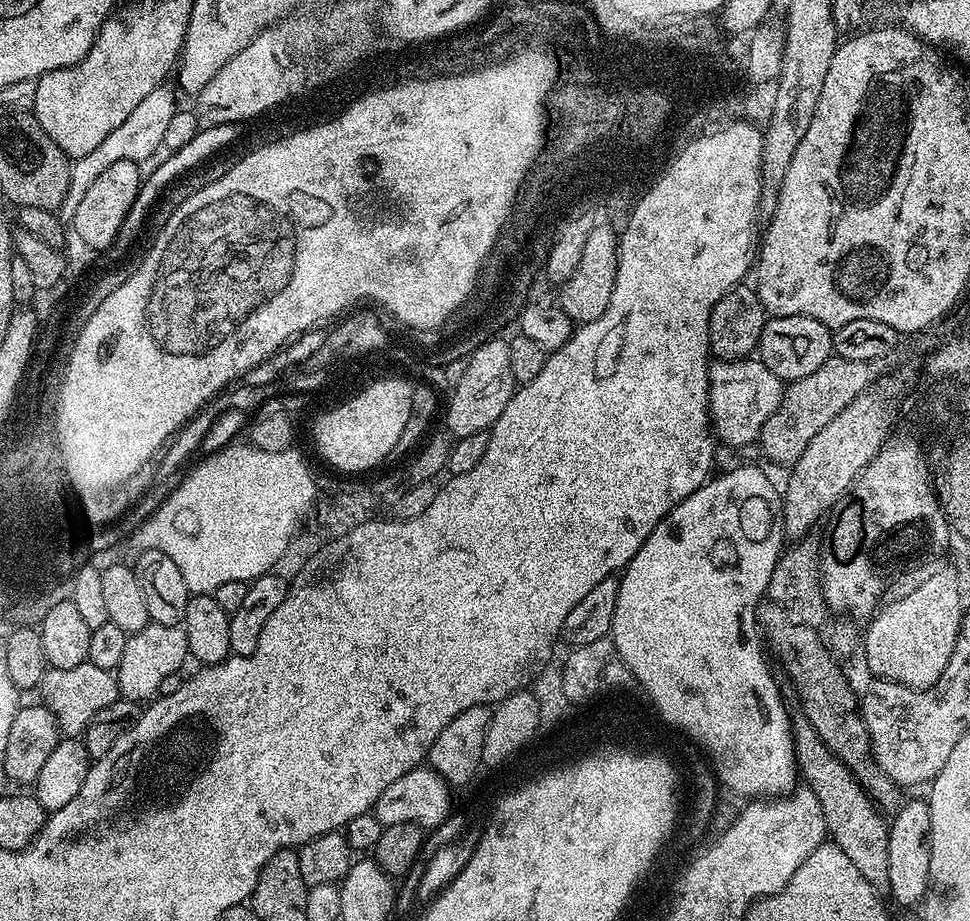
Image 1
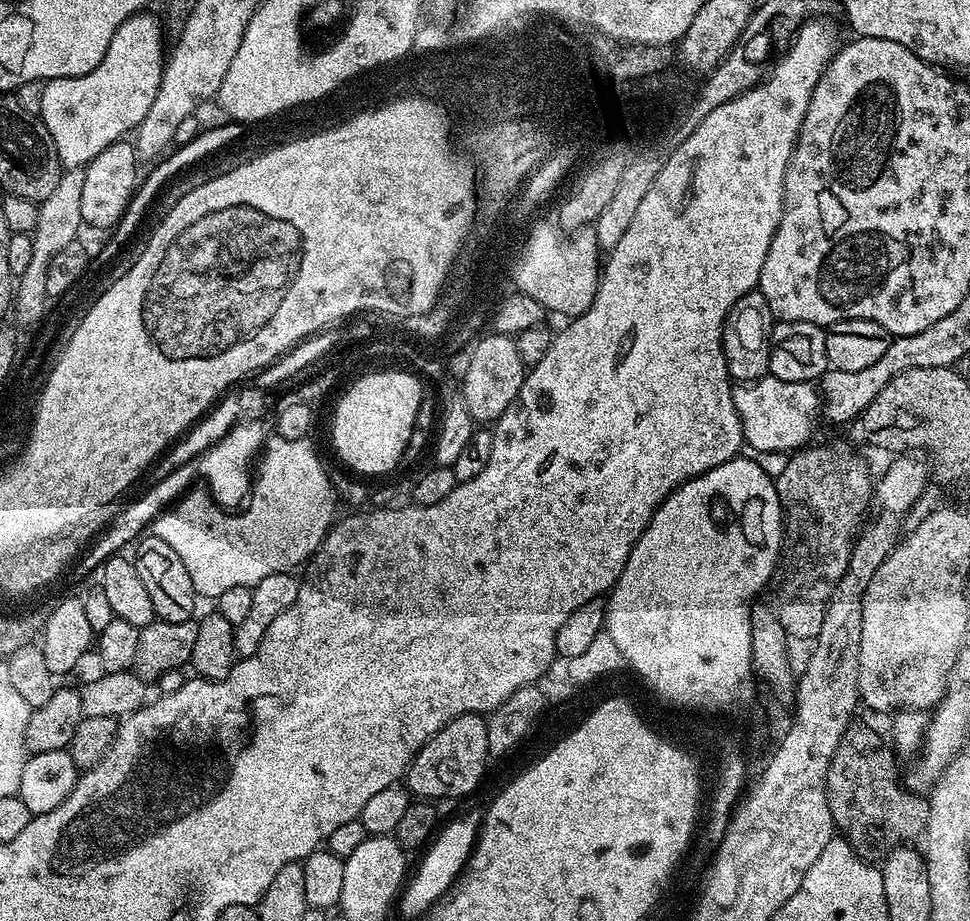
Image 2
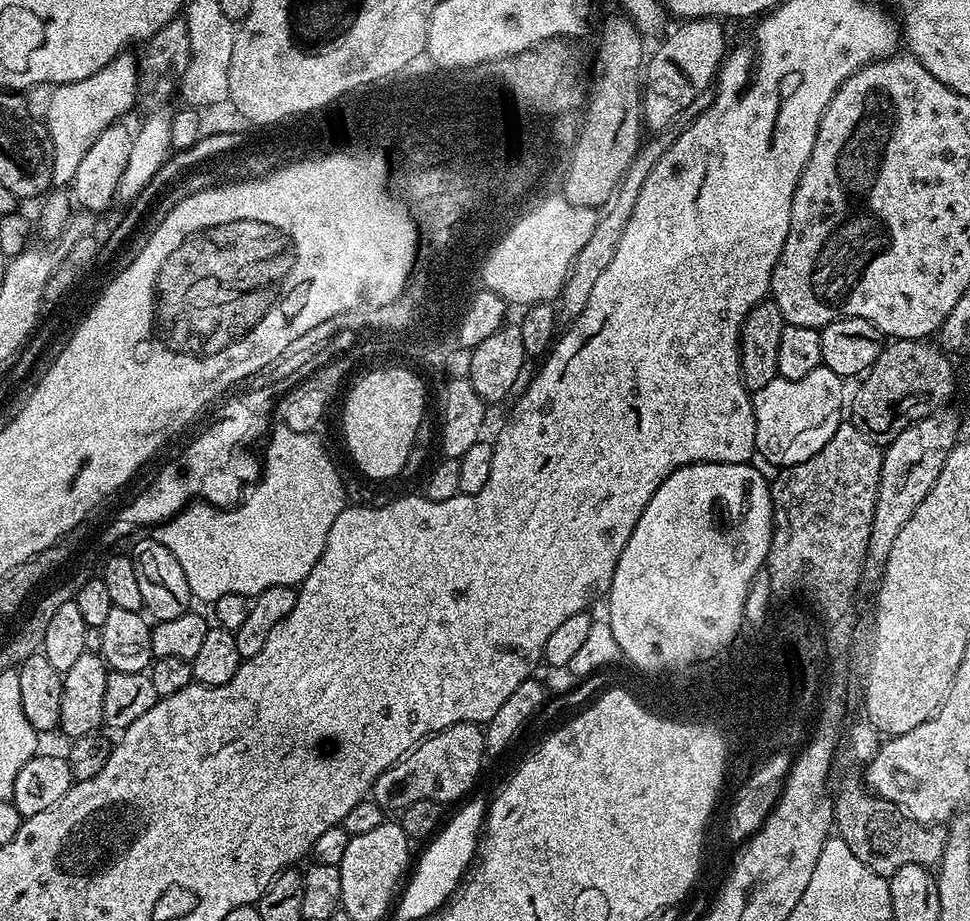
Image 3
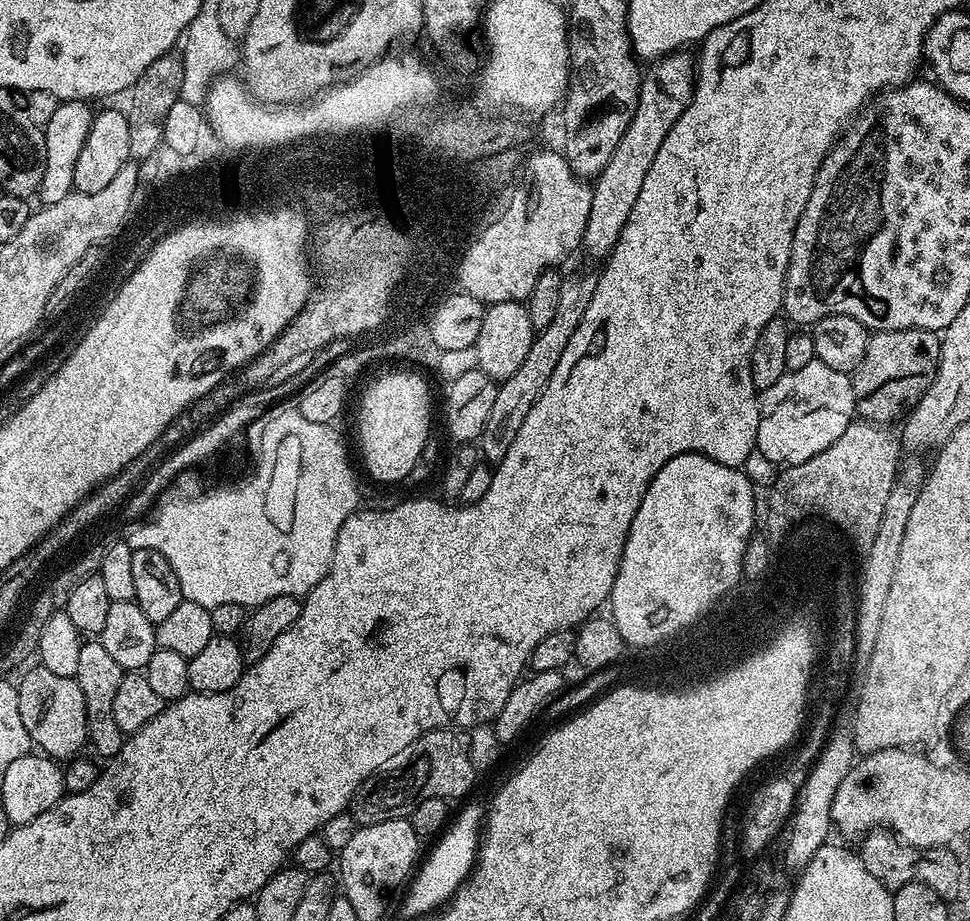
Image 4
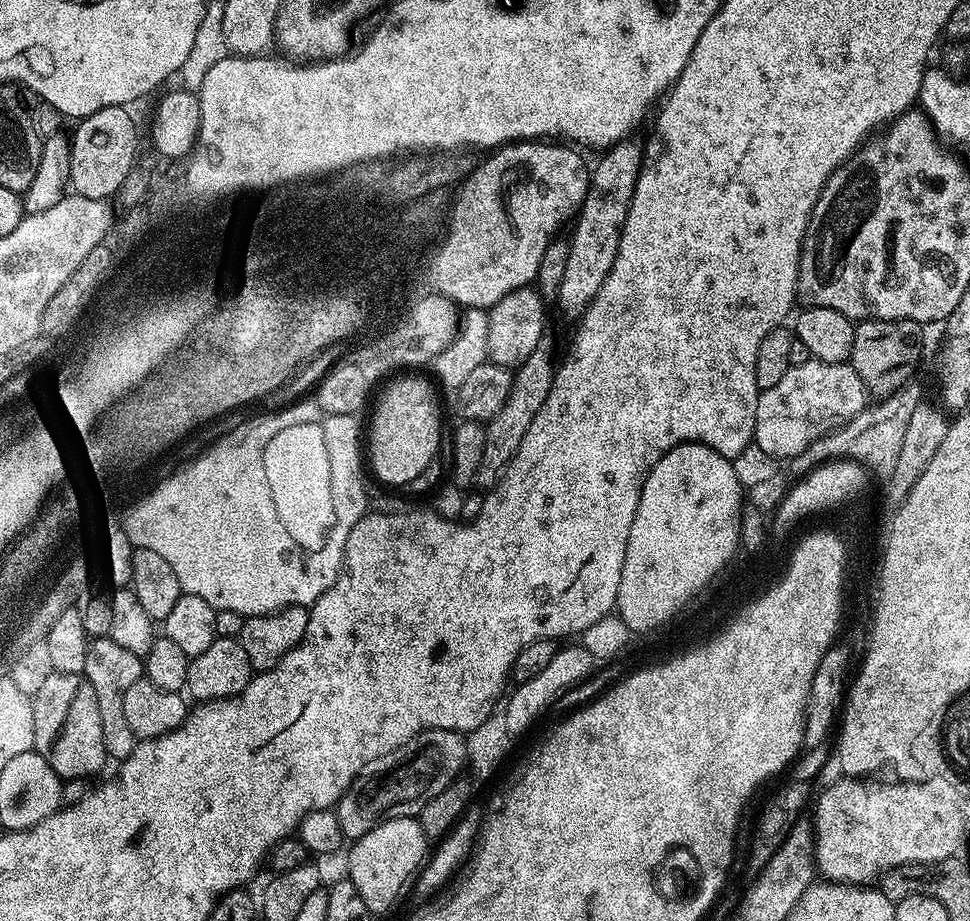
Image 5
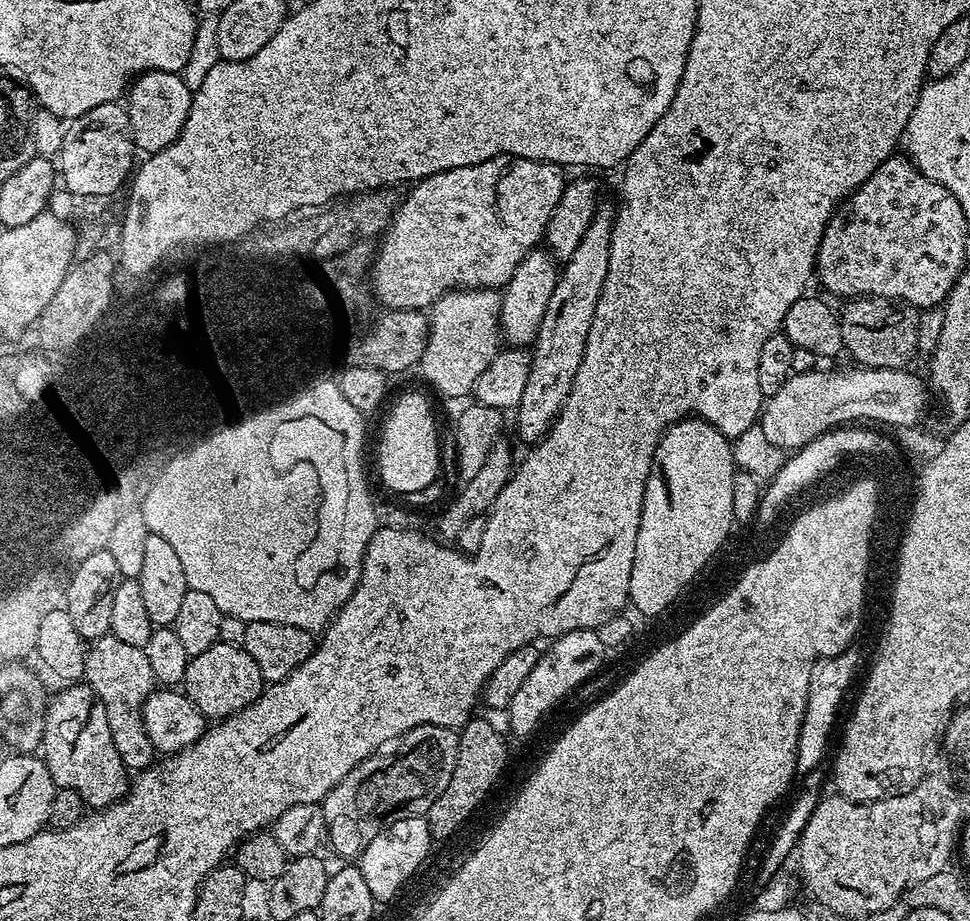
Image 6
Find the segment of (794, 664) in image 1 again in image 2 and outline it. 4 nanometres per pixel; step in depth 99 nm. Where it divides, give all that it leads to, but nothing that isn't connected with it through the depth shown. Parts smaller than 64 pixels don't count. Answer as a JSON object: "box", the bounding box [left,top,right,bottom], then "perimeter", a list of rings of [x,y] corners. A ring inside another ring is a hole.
{"box":[826,726,930,862],"perimeter":[[[849,726],[845,730],[838,750],[834,750],[834,758],[830,762],[826,778],[830,814],[839,835],[856,849],[858,856],[869,862],[880,862],[889,852],[915,841],[912,840],[915,836],[916,839],[923,837],[924,828],[927,827],[930,818],[930,810],[923,795],[908,791],[902,783],[901,773],[900,776],[896,773],[897,757],[889,747],[880,748],[879,734],[872,728],[856,727]]]}

